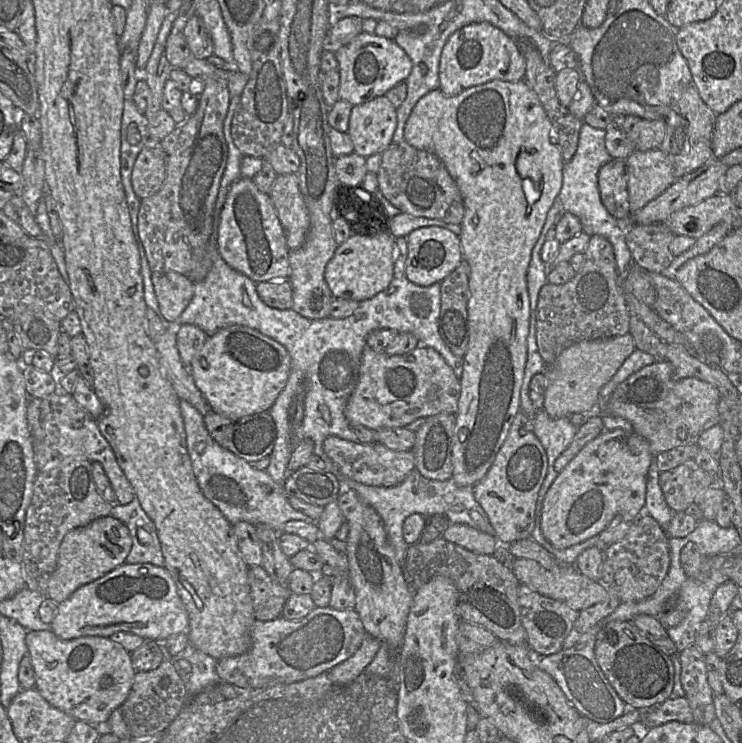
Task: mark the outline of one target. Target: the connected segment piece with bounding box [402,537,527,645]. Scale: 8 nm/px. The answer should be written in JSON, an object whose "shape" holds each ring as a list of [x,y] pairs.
{"shape":[[[438,537],[429,543],[410,545],[402,572],[413,594],[434,576],[449,578],[457,590],[456,613],[460,621],[481,625],[500,641],[511,645],[527,645],[518,603],[520,583],[511,568],[504,566],[493,555],[477,554]]]}

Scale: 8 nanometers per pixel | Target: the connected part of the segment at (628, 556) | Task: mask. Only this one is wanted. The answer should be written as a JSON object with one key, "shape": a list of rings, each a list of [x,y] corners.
{"shape":[[[642,513],[626,536],[602,551],[614,572],[614,588],[621,602],[639,602],[651,596],[660,586],[670,566],[669,537],[660,524]]]}

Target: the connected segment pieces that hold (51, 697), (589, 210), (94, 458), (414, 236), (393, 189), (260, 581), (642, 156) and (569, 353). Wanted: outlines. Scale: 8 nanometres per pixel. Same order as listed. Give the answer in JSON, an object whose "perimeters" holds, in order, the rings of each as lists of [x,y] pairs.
{"perimeters":[[[[27,631],[25,643],[35,674],[35,689],[53,707],[76,721],[97,725],[107,723],[112,712],[126,700],[133,684],[135,670],[130,653],[106,637],[81,637],[62,640],[51,631]]],[[[583,123],[579,133],[577,150],[572,159],[564,163],[562,186],[557,199],[565,212],[575,215],[580,220],[584,233],[589,237],[600,235],[612,244],[617,272],[623,279],[627,270],[632,266],[631,253],[625,240],[626,234],[618,227],[618,219],[612,217],[603,206],[598,189],[599,170],[613,160],[605,147],[605,133],[604,130],[595,129]]],[[[53,393],[42,398],[41,425],[43,439],[33,440],[34,461],[38,472],[55,457],[84,457],[90,462],[99,462],[102,465],[119,505],[127,505],[135,498],[134,490],[119,467],[110,444],[101,434],[96,420],[71,394]]],[[[437,226],[421,227],[413,230],[407,238],[407,259],[405,276],[418,286],[441,283],[462,262],[462,248],[459,236]]],[[[405,141],[391,143],[382,153],[376,175],[379,191],[402,213],[461,225],[464,216],[461,193],[444,164],[434,154],[416,149]]],[[[261,566],[248,567],[247,578],[256,621],[272,621],[281,617],[290,596],[289,586],[273,580]]],[[[661,149],[633,151],[625,160],[625,169],[631,215],[677,180],[671,161]]],[[[631,334],[595,340],[584,340],[563,350],[557,359],[545,366],[546,379],[543,410],[551,418],[569,418],[576,413],[595,413],[600,390],[616,374],[636,349]]]]}

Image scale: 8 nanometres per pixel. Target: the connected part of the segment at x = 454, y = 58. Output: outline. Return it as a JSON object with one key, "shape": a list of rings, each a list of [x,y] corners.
{"shape":[[[488,22],[472,23],[454,32],[443,47],[439,63],[439,90],[446,96],[492,80],[523,80],[526,63],[517,41]]]}

